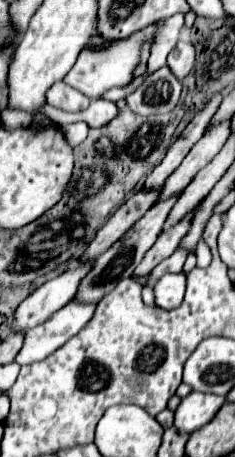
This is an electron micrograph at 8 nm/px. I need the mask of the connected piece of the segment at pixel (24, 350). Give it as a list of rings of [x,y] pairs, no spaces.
[[[68,302],[44,324],[24,334],[24,344],[16,354],[16,362],[20,366],[26,366],[48,358],[56,348],[60,348],[64,342],[68,342],[74,334],[80,332],[80,328],[92,318],[94,308],[96,304]]]

